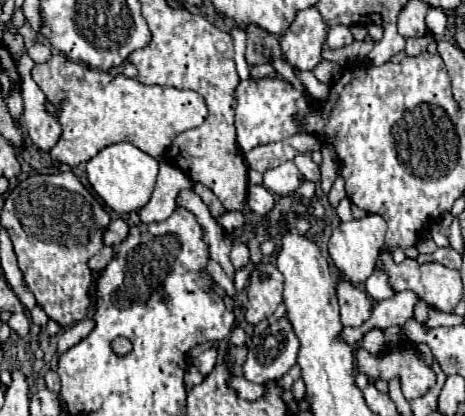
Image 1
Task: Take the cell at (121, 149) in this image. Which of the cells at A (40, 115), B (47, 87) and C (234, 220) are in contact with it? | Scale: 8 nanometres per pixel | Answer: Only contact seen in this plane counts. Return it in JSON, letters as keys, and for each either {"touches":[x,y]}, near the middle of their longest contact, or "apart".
{"A":"apart","B":{"touches":[127,143]},"C":"apart"}

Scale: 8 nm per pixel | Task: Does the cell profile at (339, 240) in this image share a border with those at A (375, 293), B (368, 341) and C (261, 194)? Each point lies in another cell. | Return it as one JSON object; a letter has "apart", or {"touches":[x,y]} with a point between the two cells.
{"A":{"touches":[370,275]},"B":"apart","C":"apart"}

